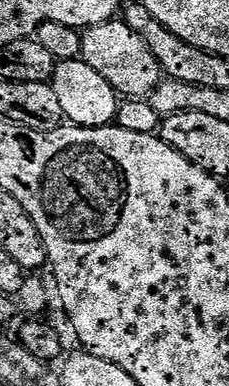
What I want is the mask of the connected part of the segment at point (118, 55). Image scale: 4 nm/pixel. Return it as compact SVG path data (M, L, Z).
M121 20L106 21L103 25L94 25L91 29L82 33L81 60L88 63L113 89L122 95L146 95L157 88L160 78L163 76L161 67L156 63L152 51Z

